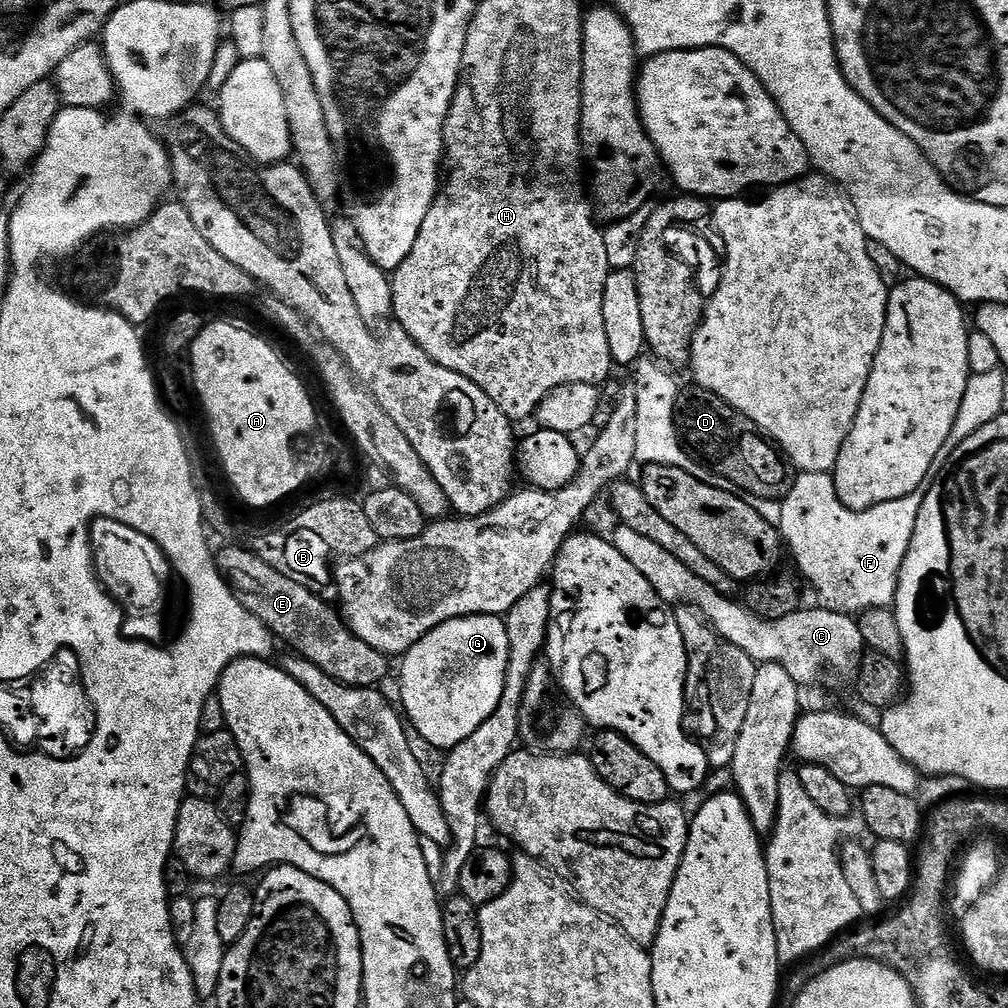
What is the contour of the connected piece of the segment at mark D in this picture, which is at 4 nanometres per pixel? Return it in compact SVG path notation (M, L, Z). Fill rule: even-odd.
M699 386L691 387L688 389L685 387L678 392L675 413L676 429L688 452L709 471L720 475L727 481L734 482L746 494L756 495L762 499L783 501L792 488L793 482L793 477L788 476L790 468L785 457L761 435L756 424L750 422L750 418L746 418L741 412L734 410L734 406L730 406L722 398L718 398L718 394Z

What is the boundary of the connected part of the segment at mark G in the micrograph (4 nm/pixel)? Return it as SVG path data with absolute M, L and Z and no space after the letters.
M499 615L463 616L454 618L434 630L430 630L402 657L400 668L400 700L409 725L428 744L451 750L458 742L466 742L502 702L502 690L506 686L506 666L510 662L510 638Z

